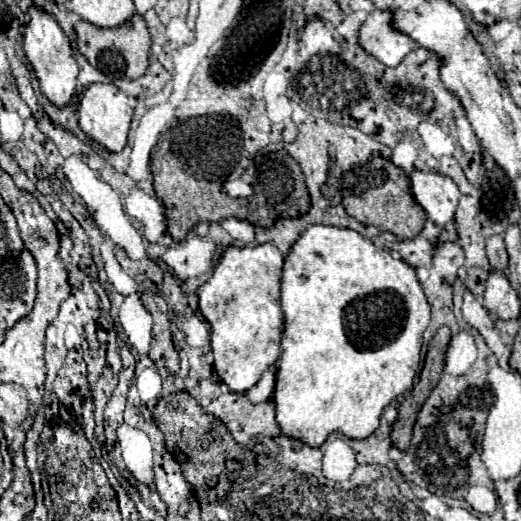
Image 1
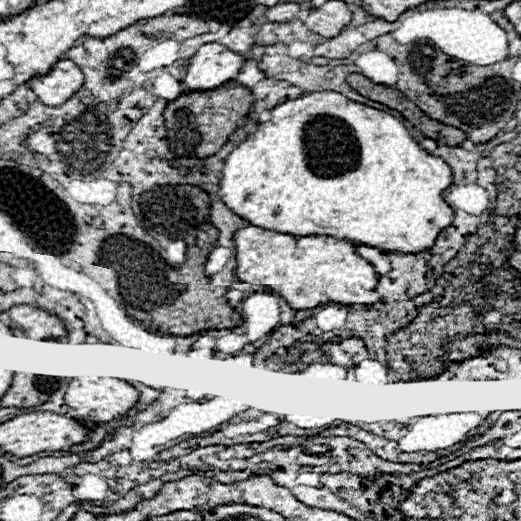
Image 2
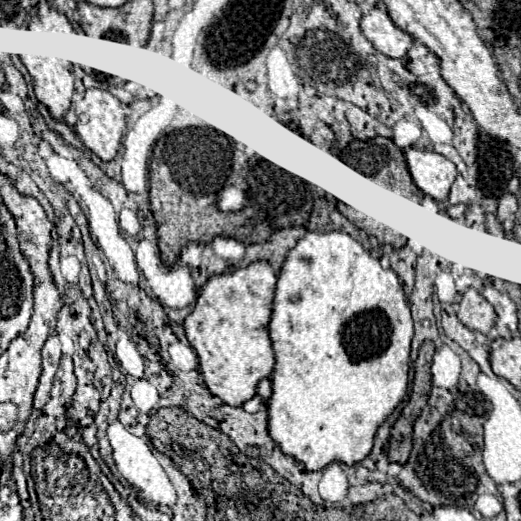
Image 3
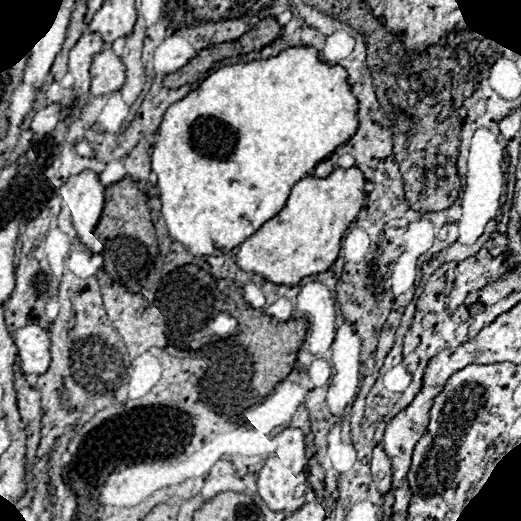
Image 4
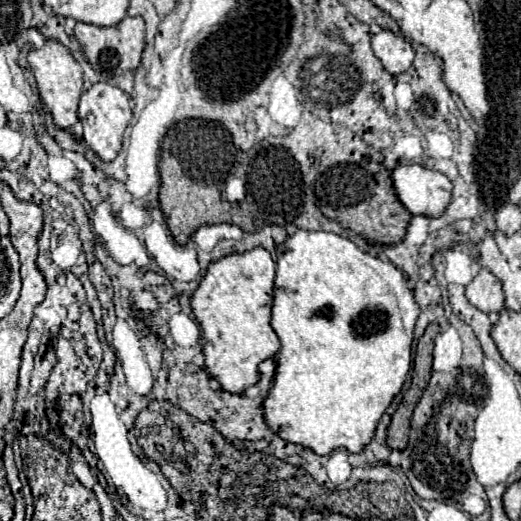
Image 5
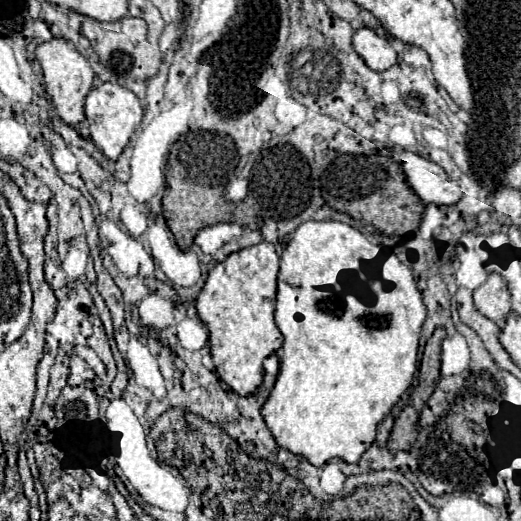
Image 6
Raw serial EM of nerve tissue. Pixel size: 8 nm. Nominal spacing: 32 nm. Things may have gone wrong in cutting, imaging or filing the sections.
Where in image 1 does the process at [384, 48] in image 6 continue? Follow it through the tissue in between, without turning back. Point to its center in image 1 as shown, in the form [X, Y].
[380, 38]

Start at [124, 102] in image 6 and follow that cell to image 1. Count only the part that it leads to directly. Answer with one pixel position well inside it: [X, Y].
[104, 111]

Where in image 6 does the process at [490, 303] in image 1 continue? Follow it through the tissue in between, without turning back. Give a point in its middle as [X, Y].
[493, 298]

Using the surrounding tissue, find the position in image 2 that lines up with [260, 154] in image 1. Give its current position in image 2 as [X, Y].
[143, 220]

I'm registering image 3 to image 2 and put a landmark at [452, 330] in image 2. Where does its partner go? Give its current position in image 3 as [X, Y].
[210, 456]

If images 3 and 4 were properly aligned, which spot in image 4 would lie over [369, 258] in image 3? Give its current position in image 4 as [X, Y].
[163, 192]

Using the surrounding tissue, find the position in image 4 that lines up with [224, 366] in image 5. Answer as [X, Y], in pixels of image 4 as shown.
[350, 197]

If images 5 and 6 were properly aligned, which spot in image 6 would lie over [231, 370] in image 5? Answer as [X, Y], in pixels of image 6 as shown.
[239, 371]

